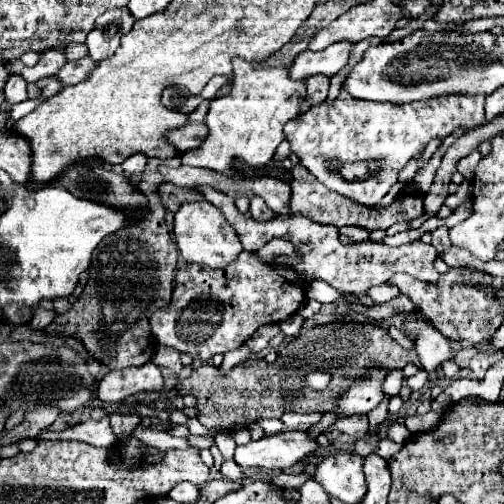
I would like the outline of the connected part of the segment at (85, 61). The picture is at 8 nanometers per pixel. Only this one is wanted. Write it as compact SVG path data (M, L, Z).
M88 55L82 57L80 61L68 61L56 75L60 77L60 81L64 81L66 85L76 85L78 81L84 81L96 67L98 63Z

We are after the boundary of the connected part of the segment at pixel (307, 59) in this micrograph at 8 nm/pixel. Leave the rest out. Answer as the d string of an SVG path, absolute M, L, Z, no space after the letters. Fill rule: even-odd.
M338 41L334 45L328 45L322 51L302 51L294 59L294 67L290 69L290 77L304 79L318 73L324 75L336 75L340 69L348 65L350 51L356 43L352 41Z

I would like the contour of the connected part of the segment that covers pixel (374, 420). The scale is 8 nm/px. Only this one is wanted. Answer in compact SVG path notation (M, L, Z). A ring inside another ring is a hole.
M385 394L384 399L382 399L382 403L378 405L378 409L374 411L374 413L370 413L370 417L368 417L368 421L370 421L370 425L378 425L378 423L382 423L386 417L388 417L388 404L391 396Z

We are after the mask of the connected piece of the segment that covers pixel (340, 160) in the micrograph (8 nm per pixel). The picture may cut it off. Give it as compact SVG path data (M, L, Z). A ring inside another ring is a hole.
M342 93L334 101L334 105L314 105L310 111L302 113L300 117L288 121L284 125L284 133L292 145L292 153L300 157L300 163L328 189L350 197L360 205L374 207L378 201L390 191L390 187L398 181L398 171L416 155L420 153L430 139L434 137L448 137L454 129L466 127L472 129L484 123L484 97L466 97L466 95L450 95L450 97L434 97L426 101L412 101L406 105L390 105L390 103L376 103L376 101L362 101L350 97L350 93ZM364 163L364 177L356 177L344 167Z

